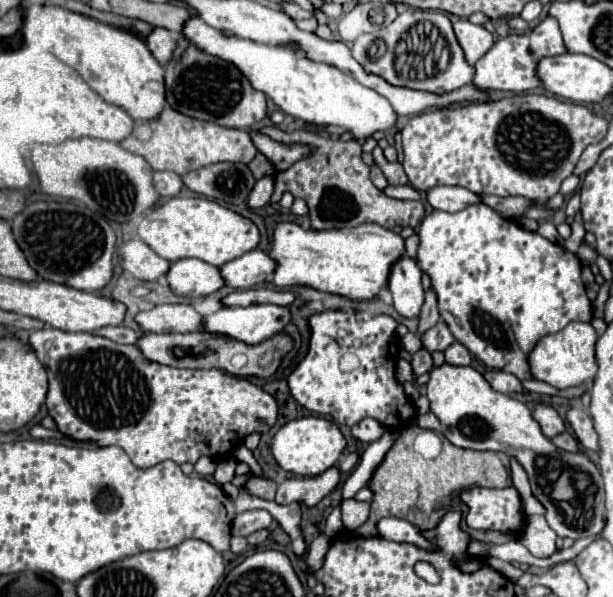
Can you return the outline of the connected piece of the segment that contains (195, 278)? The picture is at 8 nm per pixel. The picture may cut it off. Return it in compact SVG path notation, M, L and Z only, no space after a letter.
M200 259L174 261L166 277L170 289L182 297L210 295L226 285L220 275L220 269Z

